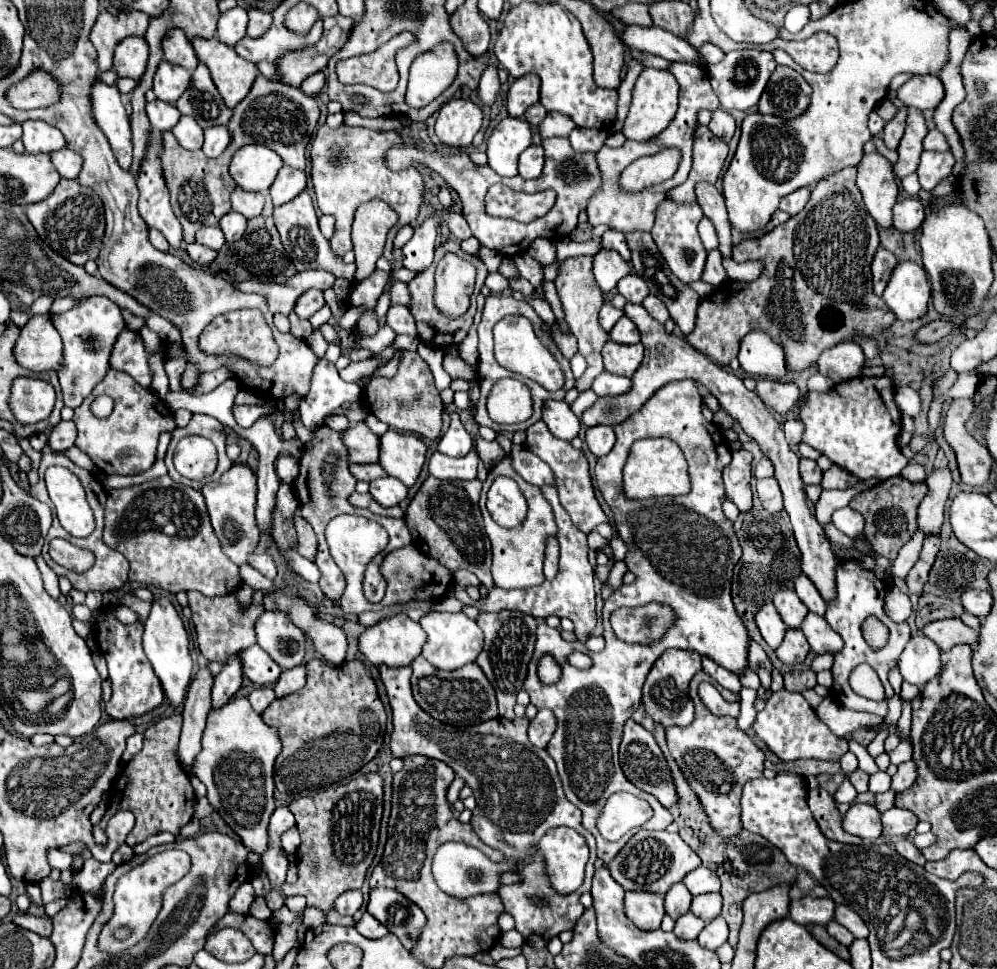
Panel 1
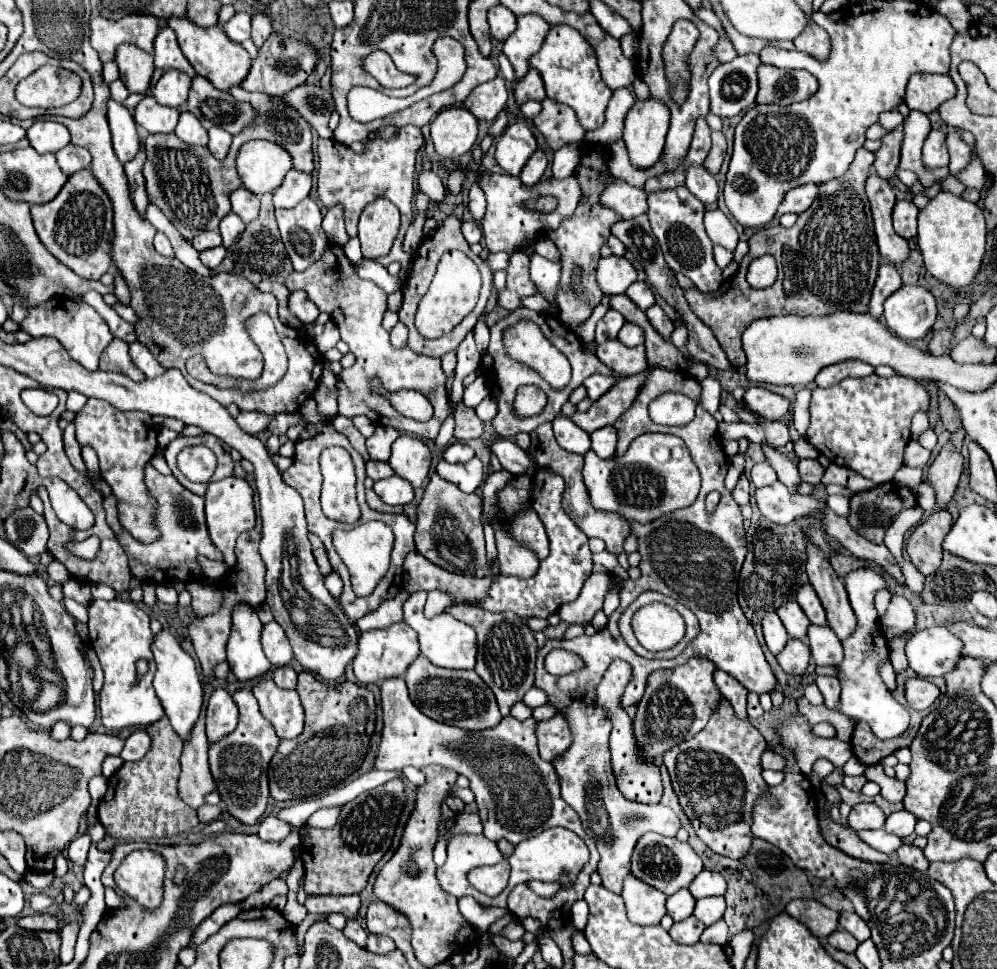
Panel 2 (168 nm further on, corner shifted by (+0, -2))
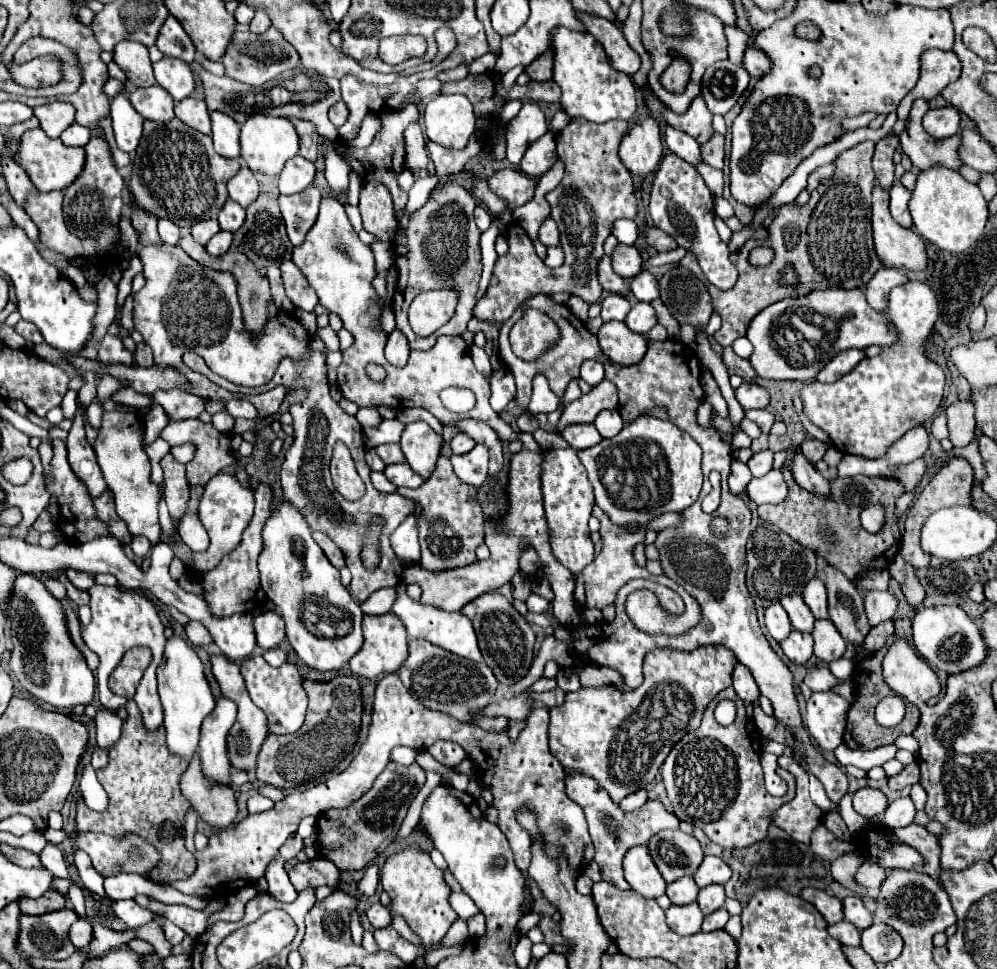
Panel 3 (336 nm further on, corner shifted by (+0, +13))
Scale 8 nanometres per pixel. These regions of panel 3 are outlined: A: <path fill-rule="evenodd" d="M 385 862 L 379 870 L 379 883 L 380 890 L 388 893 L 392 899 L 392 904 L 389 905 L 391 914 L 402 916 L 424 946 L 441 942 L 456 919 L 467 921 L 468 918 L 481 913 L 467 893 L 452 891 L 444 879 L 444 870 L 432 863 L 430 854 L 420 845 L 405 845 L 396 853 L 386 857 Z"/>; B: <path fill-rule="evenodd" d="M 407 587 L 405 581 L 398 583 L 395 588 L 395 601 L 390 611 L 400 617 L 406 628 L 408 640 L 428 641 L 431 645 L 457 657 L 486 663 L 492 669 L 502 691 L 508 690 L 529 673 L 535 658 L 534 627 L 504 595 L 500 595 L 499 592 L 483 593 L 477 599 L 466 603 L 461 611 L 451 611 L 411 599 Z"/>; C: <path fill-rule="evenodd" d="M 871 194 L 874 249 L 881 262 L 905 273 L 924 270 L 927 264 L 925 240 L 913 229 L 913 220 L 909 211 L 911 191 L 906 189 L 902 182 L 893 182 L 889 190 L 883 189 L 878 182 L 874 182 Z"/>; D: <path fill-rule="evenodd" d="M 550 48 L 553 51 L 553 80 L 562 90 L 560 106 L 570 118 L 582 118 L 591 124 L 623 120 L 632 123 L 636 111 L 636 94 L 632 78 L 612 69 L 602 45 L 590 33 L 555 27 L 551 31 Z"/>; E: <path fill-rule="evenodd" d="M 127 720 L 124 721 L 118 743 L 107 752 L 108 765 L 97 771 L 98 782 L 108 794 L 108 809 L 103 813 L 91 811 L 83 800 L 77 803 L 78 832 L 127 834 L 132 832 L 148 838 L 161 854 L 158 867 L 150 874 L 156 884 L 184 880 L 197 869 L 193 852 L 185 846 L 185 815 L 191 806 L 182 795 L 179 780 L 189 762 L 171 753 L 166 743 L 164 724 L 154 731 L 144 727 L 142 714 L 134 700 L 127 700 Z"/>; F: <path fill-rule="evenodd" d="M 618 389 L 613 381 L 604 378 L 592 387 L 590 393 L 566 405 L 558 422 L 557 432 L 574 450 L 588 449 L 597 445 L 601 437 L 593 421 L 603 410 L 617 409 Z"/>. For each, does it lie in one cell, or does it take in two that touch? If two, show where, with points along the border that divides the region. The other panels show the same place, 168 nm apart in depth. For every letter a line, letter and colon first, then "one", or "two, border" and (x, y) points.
A: two, border (453, 891), (449, 895), (449, 904), (459, 917)
B: two, border (460, 612), (463, 612), (471, 622), (483, 661)
C: two, border (889, 190), (889, 213), (903, 226), (912, 228)
D: one
E: one
F: two, border (592, 423), (570, 423), (558, 431)

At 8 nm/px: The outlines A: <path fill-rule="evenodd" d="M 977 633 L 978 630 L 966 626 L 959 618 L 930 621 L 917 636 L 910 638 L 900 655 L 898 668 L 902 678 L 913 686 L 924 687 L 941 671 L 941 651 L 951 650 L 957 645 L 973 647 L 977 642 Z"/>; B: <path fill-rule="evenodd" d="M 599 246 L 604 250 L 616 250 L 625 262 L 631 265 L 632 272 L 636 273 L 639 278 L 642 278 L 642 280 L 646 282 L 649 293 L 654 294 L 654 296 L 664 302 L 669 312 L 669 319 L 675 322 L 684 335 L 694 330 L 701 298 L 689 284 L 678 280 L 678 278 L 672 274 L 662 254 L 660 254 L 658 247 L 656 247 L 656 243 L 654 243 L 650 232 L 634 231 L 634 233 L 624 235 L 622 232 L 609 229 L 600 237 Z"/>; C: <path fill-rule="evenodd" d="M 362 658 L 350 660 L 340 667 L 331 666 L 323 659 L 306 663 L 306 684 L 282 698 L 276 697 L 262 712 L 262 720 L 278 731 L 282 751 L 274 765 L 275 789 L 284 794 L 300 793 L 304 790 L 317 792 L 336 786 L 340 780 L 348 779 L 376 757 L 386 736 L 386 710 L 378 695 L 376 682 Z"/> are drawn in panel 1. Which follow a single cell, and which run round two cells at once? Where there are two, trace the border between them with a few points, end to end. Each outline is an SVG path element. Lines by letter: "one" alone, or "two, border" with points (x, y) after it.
A: two, border (920, 632), (931, 641), (941, 650)
B: two, border (625, 235), (626, 245), (630, 250), (630, 263)
C: one

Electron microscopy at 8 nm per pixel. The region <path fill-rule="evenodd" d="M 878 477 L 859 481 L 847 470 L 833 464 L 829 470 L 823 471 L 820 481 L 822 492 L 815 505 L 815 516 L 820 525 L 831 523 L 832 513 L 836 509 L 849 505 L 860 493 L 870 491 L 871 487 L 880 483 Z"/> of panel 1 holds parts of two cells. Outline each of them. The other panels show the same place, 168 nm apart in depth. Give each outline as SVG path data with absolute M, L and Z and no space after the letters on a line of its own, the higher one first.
M833 464L829 470L823 471L820 487L823 490L844 490L856 486L859 479L848 473L847 470Z
M878 477L861 480L856 486L844 490L822 490L820 499L815 505L815 516L820 525L831 523L832 513L836 509L849 505L849 503L860 493L870 491L871 487L880 483Z

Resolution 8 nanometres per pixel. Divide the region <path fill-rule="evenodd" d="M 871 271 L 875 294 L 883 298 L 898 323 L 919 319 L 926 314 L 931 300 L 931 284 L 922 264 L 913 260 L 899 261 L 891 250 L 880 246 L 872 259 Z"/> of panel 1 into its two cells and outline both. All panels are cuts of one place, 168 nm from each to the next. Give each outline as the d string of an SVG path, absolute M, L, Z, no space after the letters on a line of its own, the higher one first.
M880 246L879 250L875 252L872 259L871 271L873 278L873 289L876 295L881 296L884 293L890 275L894 271L898 263L898 259L891 250Z
M898 261L881 297L900 324L924 316L930 305L931 284L923 265Z

